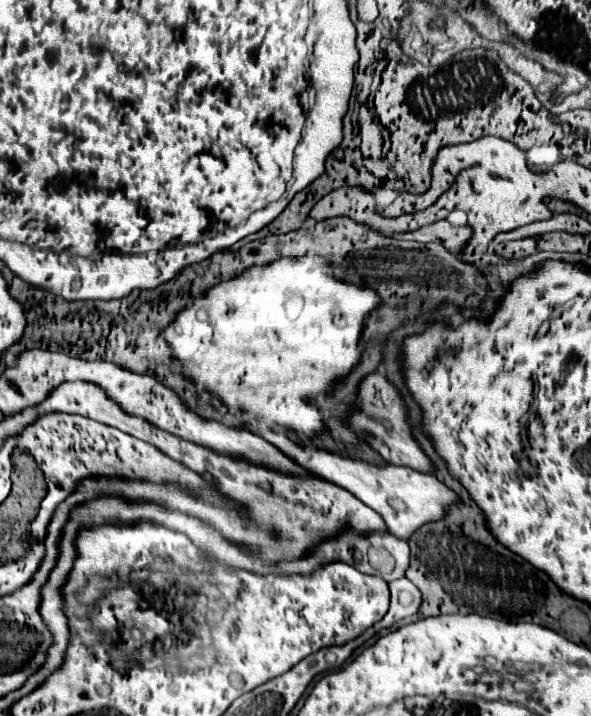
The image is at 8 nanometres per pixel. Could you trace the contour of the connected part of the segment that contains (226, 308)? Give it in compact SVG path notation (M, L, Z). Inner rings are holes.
M306 255L306 257L300 257L300 259L282 259L278 263L272 263L268 267L250 267L246 269L244 273L240 273L236 279L228 281L228 283L220 283L216 285L214 289L210 289L200 301L196 301L192 307L184 309L176 319L174 323L164 331L164 339L170 343L172 347L172 353L176 357L176 361L182 365L184 369L184 375L194 379L196 385L202 385L208 393L214 393L220 397L222 403L226 403L230 409L244 409L244 411L254 411L256 415L262 415L264 419L270 419L270 421L278 421L280 425L286 425L286 427L292 427L296 431L302 431L304 435L312 435L314 431L320 431L324 429L324 423L322 423L322 413L308 405L306 401L312 399L312 397L318 397L320 393L328 391L336 379L348 375L348 371L360 361L360 355L362 355L362 347L360 347L360 331L364 327L364 317L368 311L372 311L374 307L378 307L380 299L378 295L368 289L368 287L356 287L356 285L348 285L348 283L340 283L336 281L332 275L326 273L326 259L320 257L320 255Z

